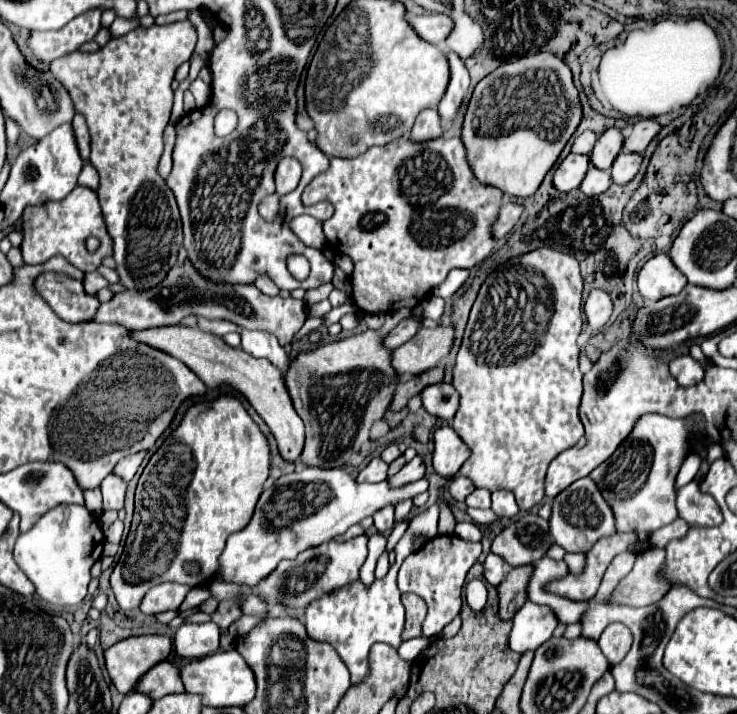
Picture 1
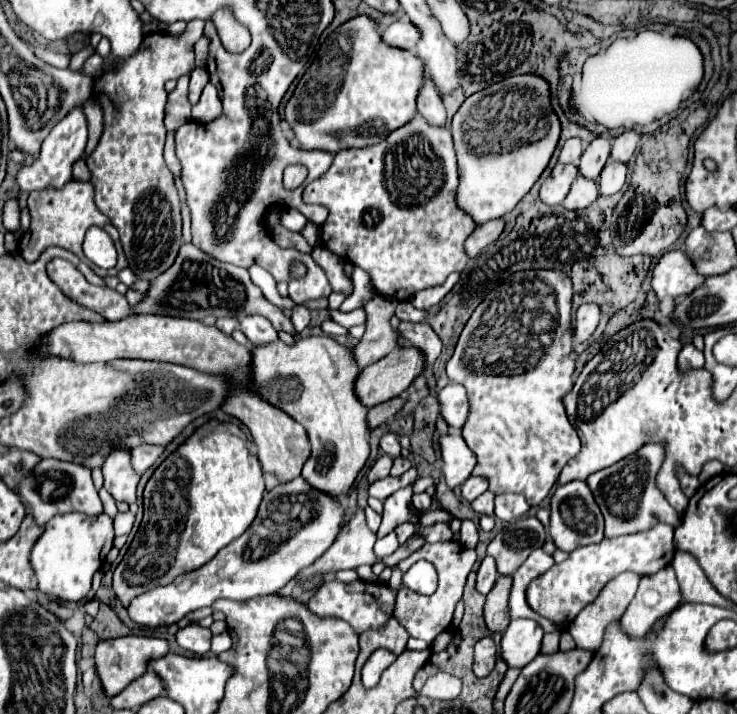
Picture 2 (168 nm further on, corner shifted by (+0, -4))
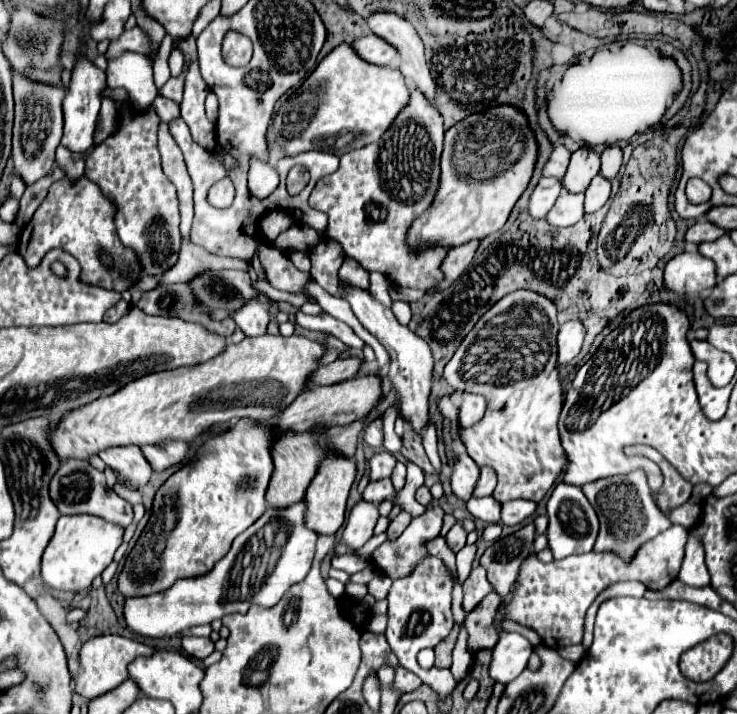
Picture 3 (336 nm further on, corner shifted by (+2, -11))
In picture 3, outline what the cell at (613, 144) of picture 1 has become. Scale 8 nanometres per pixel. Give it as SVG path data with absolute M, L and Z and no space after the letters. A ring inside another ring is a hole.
M579 147L571 155L569 169L563 177L563 187L571 193L583 193L587 183L599 173L599 153L589 147Z

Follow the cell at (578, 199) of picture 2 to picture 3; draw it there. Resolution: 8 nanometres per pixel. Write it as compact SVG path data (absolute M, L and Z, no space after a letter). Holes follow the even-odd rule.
M563 191L553 209L547 213L547 221L555 227L569 227L575 225L583 213L583 193Z

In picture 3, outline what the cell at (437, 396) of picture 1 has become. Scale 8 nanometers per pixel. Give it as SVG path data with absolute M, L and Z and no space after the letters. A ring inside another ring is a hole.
M469 393L469 397L459 405L459 427L467 429L477 423L485 413L485 399L481 395Z

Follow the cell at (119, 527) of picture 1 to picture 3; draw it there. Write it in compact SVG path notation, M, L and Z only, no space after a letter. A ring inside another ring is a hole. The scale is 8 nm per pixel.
M77 459L63 461L59 471L53 475L53 479L49 483L49 495L61 515L79 515L79 513L97 515L111 523L119 523L119 527L123 527L123 529L129 527L133 521L133 507L127 501L123 501L121 497L117 497L115 493L111 493L111 495L107 493L105 475L101 471L93 469L89 465L89 461L77 461Z

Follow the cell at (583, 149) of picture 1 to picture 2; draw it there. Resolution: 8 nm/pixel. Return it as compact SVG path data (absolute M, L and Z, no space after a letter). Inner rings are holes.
M569 138L569 140L563 144L563 148L561 148L559 162L561 162L561 164L573 164L573 166L577 166L577 160L581 158L581 152L583 152L581 140L579 140L579 138Z

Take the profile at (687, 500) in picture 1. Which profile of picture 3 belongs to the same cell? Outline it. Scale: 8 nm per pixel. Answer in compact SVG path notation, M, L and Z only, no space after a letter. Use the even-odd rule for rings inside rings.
M631 447L631 449L627 449L627 453L629 455L635 455L635 453L645 455L645 457L653 459L661 467L663 477L665 477L665 483L663 483L661 493L655 497L655 501L661 507L661 511L667 513L667 511L679 507L679 505L683 505L691 497L693 485L687 479L683 479L683 475L679 475L675 471L675 467L671 463L667 463L663 455L659 455L659 451L651 449L651 447Z

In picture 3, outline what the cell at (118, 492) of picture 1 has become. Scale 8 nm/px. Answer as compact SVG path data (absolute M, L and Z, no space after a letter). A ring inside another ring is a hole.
M135 445L105 449L99 453L99 457L115 471L117 477L123 479L123 485L129 489L141 489L153 473L141 449Z

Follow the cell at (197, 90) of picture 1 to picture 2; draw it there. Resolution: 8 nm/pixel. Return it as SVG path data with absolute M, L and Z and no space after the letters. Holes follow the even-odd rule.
M195 68L195 70L191 70L189 76L191 76L191 82L189 82L189 102L197 104L199 96L201 96L201 90L209 82L209 72L205 68Z

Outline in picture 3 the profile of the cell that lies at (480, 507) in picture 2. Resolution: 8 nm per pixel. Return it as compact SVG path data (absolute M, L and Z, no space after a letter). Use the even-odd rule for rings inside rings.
M491 495L489 497L481 497L481 499L469 499L467 501L467 509L473 517L487 521L487 523L499 523L499 511L501 511L501 503L495 501Z

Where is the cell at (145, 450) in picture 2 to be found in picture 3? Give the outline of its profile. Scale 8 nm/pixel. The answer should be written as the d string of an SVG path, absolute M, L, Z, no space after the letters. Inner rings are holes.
M165 441L157 445L145 445L141 447L147 463L151 463L153 471L163 471L171 465L177 465L187 455L189 445L183 441Z

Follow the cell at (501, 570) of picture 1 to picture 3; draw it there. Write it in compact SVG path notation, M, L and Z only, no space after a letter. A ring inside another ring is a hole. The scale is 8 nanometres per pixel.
M475 567L467 577L467 581L463 583L463 591L465 591L463 609L469 613L471 609L477 607L477 603L481 603L485 595L493 591L491 583L487 583L487 571L483 571L483 567Z

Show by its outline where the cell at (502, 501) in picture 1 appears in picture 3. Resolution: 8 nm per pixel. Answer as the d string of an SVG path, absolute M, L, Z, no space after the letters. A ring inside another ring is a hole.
M507 501L501 505L501 523L503 525L519 525L527 517L535 513L533 501Z

